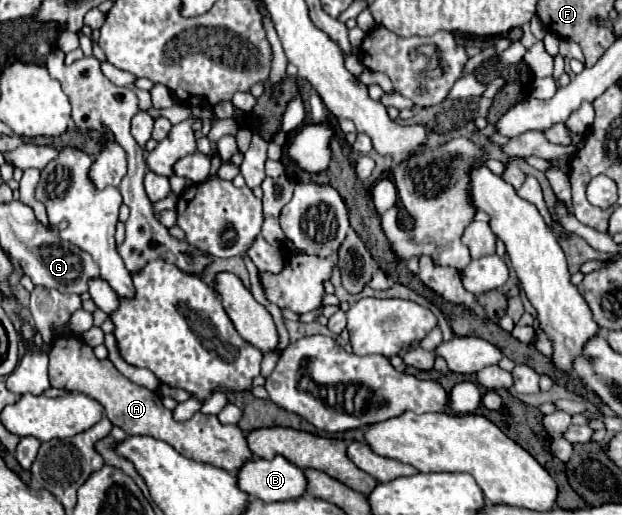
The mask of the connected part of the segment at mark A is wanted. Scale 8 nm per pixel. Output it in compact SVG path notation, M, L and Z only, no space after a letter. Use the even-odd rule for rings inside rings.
M74 334L54 338L50 352L50 384L52 388L92 396L106 408L106 416L112 426L122 428L128 436L152 436L156 440L164 440L176 452L196 462L212 464L216 468L236 474L248 460L252 460L246 434L238 426L224 426L218 422L216 416L208 416L206 422L206 414L202 412L196 412L186 422L174 420L172 412L162 404L156 392L150 392L148 388L124 378L110 360L98 360L94 356L94 350Z

